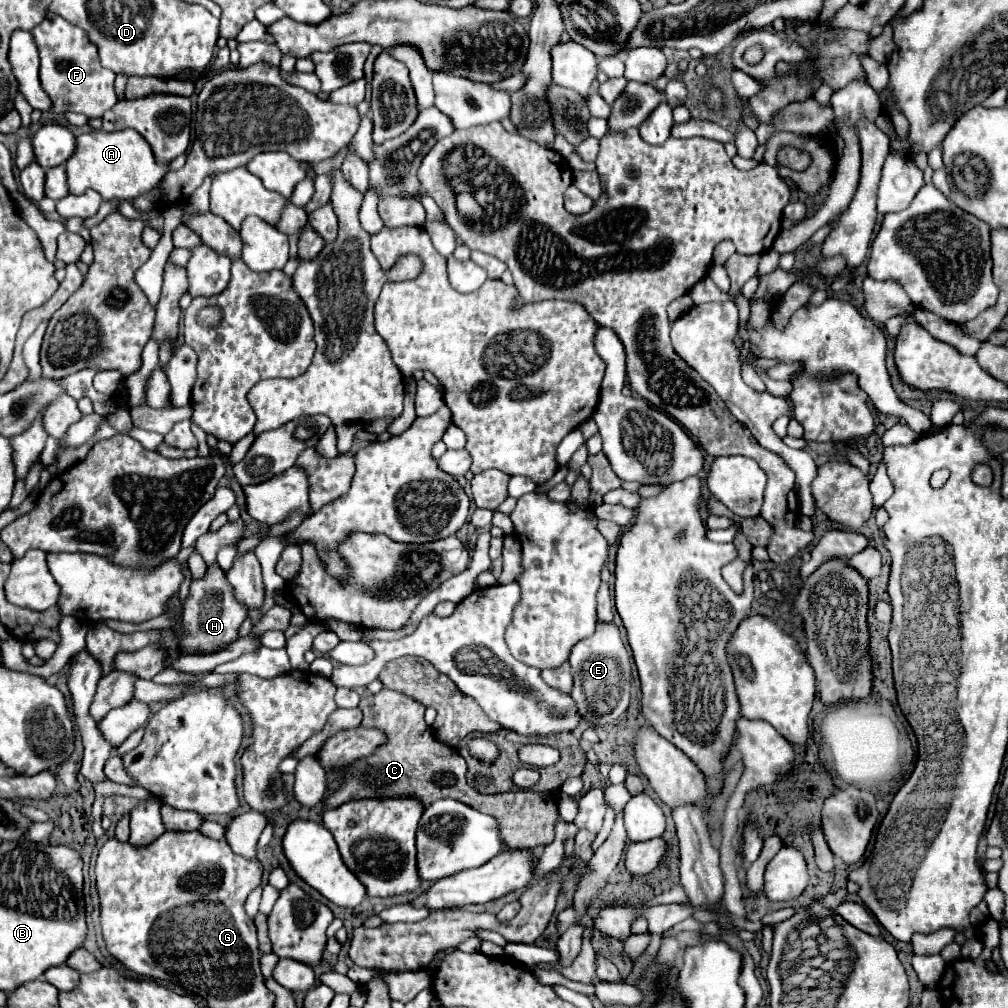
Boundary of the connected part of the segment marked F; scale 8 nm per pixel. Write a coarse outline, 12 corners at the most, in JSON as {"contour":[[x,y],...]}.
{"contour":[[48,12],[32,34],[52,112],[118,102],[82,28]]}

